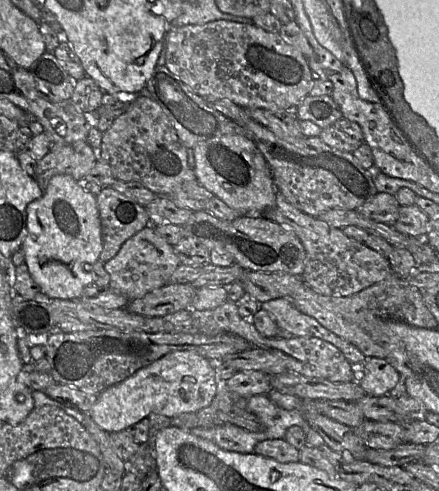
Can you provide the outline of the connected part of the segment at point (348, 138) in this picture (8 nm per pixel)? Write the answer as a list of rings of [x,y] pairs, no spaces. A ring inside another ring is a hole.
[[[341,118],[322,129],[319,138],[332,148],[350,153],[364,143],[361,127],[345,118]]]

